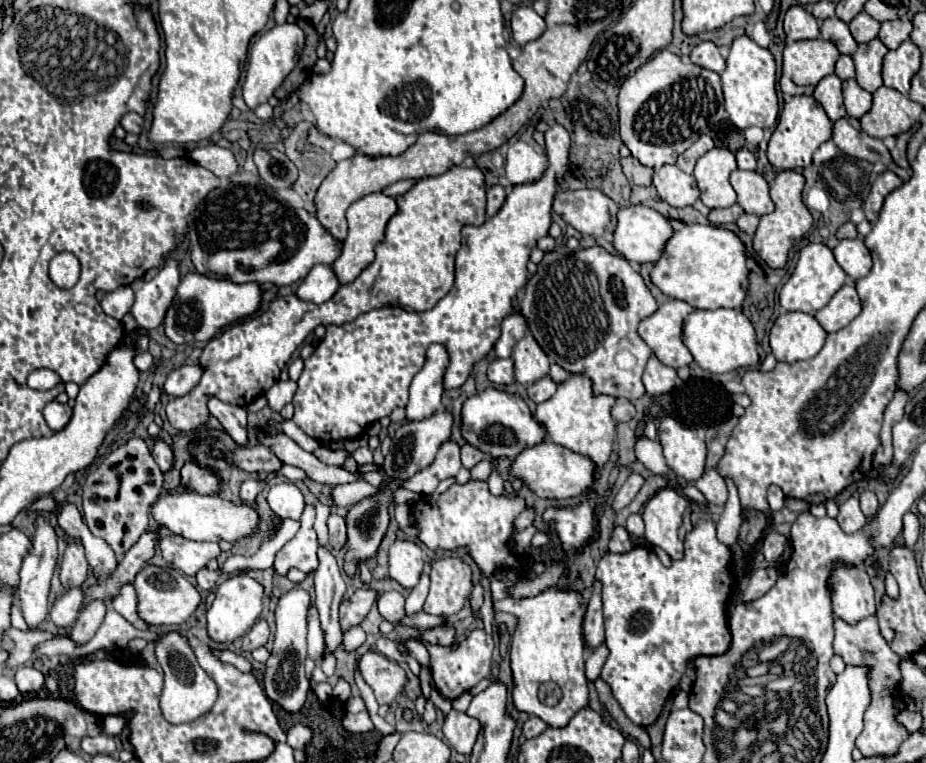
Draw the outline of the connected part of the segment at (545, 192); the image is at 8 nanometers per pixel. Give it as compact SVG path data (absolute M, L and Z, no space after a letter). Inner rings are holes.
M550 124L546 130L546 154L550 160L548 170L538 182L514 186L506 196L500 212L492 216L482 226L464 226L462 228L462 248L456 254L456 270L454 270L454 286L450 292L426 312L406 312L398 306L382 306L374 308L352 322L342 326L326 326L326 336L316 346L314 354L304 360L304 370L298 378L298 390L294 394L294 422L312 438L328 444L330 440L354 440L366 428L370 428L376 420L390 416L396 406L406 406L408 402L408 386L416 372L426 362L426 350L430 344L444 344L450 364L444 372L442 386L446 390L460 388L468 380L474 364L482 360L494 346L500 336L500 324L506 316L512 314L512 300L528 282L526 264L530 260L530 250L536 246L536 240L548 234L550 228L550 210L552 198L556 194L558 178L568 172L568 150L570 136L560 124Z

